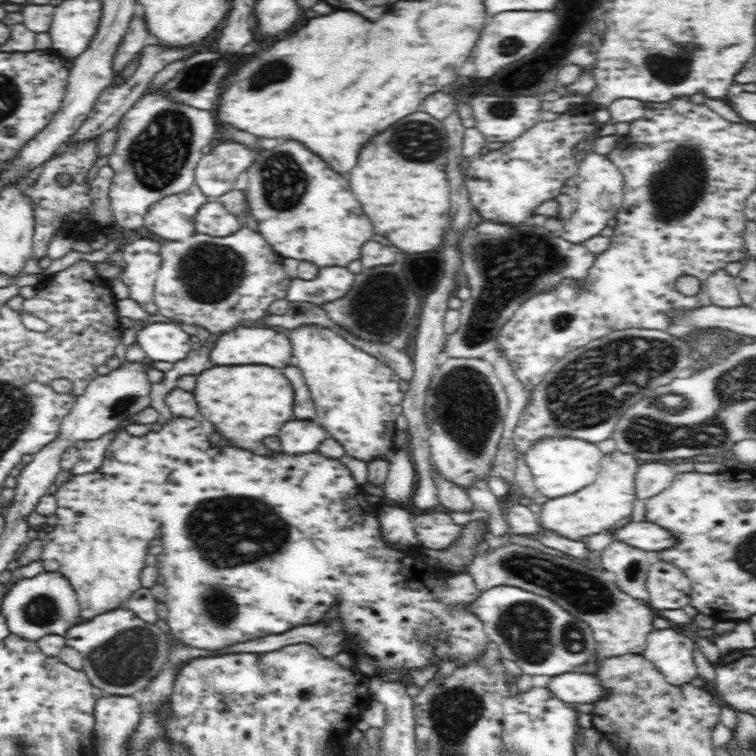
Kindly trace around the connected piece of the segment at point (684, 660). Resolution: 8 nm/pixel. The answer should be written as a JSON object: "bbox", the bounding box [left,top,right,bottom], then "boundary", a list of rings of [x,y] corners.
{"bbox":[643,628,698,686],"boundary":[[[672,628],[655,629],[648,634],[648,642],[643,657],[655,664],[673,686],[690,683],[698,675],[692,652],[696,648],[694,640]]]}

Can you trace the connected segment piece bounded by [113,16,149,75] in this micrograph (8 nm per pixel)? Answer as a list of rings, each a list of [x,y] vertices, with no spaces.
[[[132,18],[128,31],[122,37],[113,58],[113,70],[116,74],[125,75],[132,61],[140,54],[141,49],[148,46],[148,36],[145,35],[147,24],[143,18]]]

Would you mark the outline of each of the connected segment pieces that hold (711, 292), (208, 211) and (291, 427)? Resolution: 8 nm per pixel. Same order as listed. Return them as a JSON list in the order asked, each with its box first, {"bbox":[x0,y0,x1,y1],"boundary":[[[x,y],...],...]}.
[{"bbox":[707,268,743,308],"boundary":[[[725,268],[709,276],[707,289],[709,300],[716,307],[734,308],[743,304],[735,277],[728,274]]]},{"bbox":[195,199,244,236],"boundary":[[[210,199],[203,204],[195,214],[196,232],[210,236],[230,236],[241,230],[244,220],[228,212],[228,209],[217,199]]]},{"bbox":[280,419,328,452],"boundary":[[[298,419],[298,422],[286,422],[280,428],[282,452],[316,452],[322,440],[328,438],[324,427],[314,420]]]}]

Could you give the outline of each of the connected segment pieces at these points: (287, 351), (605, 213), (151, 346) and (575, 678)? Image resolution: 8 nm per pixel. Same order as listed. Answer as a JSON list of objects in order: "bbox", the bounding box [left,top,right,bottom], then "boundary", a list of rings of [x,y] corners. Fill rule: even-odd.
[{"bbox":[210,327,293,368],"boundary":[[[238,327],[238,330],[228,331],[218,335],[210,348],[210,366],[256,364],[268,365],[273,368],[284,368],[290,365],[293,355],[291,340],[287,334],[277,333],[270,327]]]},{"bbox":[554,151,624,244],"boundary":[[[593,151],[578,167],[575,182],[578,189],[578,197],[575,201],[578,206],[572,218],[562,226],[560,232],[556,232],[554,235],[574,244],[580,244],[592,237],[599,236],[600,232],[608,226],[608,219],[613,218],[619,207],[622,206],[624,177],[608,155],[603,156]]]},{"bbox":[138,322,192,362],"boundary":[[[156,322],[138,332],[138,344],[150,360],[176,362],[192,352],[191,335],[176,322]]]},{"bbox":[547,672,607,704],"boundary":[[[567,672],[553,676],[547,683],[555,698],[563,700],[564,703],[595,704],[596,701],[604,699],[607,691],[604,691],[603,684],[599,678],[592,673]]]}]

